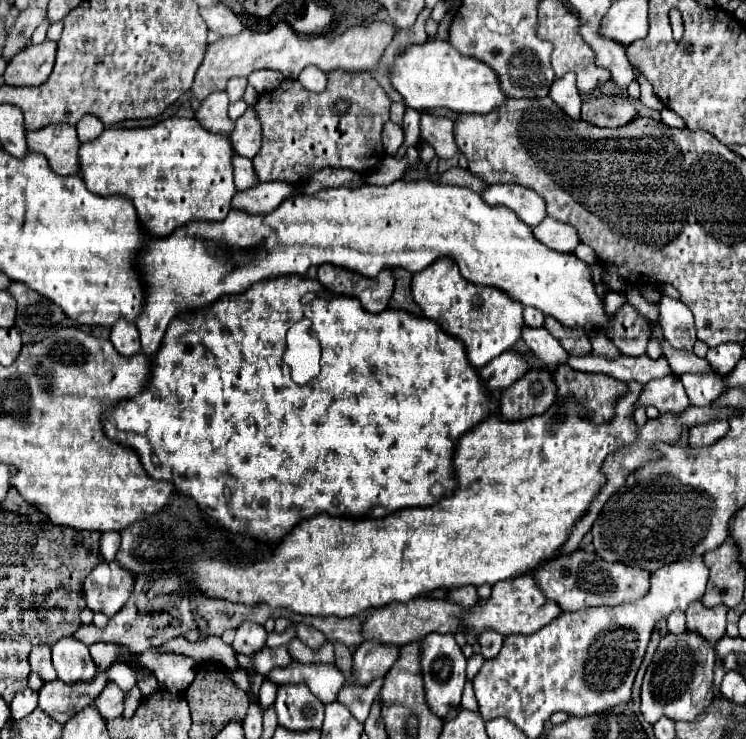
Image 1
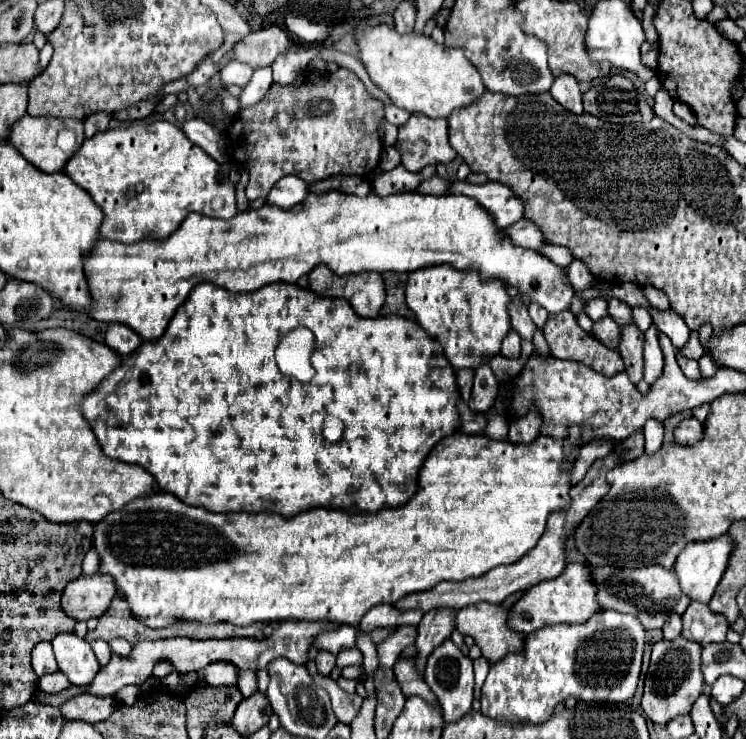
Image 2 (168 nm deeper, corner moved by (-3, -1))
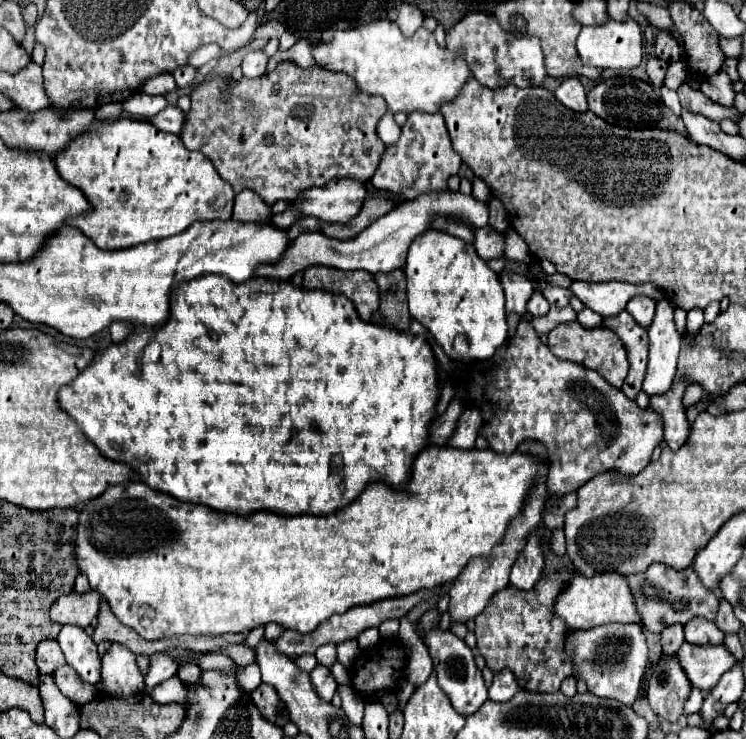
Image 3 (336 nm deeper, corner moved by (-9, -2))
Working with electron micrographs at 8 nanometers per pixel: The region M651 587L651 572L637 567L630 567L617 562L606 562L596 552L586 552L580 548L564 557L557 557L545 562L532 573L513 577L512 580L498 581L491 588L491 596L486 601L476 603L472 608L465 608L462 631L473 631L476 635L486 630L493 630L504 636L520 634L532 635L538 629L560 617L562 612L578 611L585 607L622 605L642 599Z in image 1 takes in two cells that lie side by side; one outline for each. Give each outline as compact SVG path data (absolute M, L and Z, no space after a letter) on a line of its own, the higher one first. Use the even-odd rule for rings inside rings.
M580 548L564 557L545 562L532 572L533 577L550 599L556 601L563 612L578 611L585 607L622 605L642 599L651 587L651 572L617 562L606 562L596 552Z
M523 574L512 580L498 581L491 588L491 596L486 601L476 603L472 608L465 608L462 631L473 631L476 635L486 630L493 630L504 636L520 634L532 635L538 629L560 617L563 609L550 599L536 583L533 574Z

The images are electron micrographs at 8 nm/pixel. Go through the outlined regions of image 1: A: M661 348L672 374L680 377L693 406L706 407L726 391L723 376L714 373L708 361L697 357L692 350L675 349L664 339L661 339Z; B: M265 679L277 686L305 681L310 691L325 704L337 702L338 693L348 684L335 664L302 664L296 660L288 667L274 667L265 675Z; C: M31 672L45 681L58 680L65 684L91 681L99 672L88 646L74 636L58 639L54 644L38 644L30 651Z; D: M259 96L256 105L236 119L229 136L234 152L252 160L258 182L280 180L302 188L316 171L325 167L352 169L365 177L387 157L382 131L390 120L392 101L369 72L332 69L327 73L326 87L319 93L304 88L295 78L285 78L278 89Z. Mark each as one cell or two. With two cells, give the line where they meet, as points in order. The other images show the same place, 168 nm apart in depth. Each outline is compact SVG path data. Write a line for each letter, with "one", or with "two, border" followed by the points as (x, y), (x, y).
A: two, border (713, 373), (709, 371), (685, 372), (680, 377)
B: one
C: two, border (50, 645), (50, 659), (57, 677)
D: two, border (254, 106), (253, 111), (260, 125), (261, 145), (252, 159)

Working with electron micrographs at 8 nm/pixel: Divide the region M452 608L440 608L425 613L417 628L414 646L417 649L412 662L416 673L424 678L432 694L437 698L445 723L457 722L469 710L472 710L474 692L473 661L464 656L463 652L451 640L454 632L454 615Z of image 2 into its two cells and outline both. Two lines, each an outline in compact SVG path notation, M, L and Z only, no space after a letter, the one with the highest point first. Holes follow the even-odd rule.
M452 608L430 610L425 613L419 625L416 626L417 636L414 646L417 649L417 654L412 657L412 662L420 677L423 678L425 675L429 655L454 632L455 612Z
M451 638L433 650L427 660L424 680L429 685L432 694L437 698L445 723L457 722L463 718L469 710L472 710L474 692L473 661L464 656L463 652L456 646Z

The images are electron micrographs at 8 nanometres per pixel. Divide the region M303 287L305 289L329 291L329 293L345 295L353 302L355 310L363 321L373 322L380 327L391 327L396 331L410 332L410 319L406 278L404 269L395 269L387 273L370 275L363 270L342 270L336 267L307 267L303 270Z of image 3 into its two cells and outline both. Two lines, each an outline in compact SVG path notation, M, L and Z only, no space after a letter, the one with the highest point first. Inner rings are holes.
M307 267L303 270L305 289L329 291L345 295L353 302L355 310L363 321L370 322L380 303L378 285L374 276L363 270L342 270L336 267Z
M395 269L387 273L375 274L380 303L370 322L380 327L391 327L396 331L410 332L410 319L406 278L404 269Z

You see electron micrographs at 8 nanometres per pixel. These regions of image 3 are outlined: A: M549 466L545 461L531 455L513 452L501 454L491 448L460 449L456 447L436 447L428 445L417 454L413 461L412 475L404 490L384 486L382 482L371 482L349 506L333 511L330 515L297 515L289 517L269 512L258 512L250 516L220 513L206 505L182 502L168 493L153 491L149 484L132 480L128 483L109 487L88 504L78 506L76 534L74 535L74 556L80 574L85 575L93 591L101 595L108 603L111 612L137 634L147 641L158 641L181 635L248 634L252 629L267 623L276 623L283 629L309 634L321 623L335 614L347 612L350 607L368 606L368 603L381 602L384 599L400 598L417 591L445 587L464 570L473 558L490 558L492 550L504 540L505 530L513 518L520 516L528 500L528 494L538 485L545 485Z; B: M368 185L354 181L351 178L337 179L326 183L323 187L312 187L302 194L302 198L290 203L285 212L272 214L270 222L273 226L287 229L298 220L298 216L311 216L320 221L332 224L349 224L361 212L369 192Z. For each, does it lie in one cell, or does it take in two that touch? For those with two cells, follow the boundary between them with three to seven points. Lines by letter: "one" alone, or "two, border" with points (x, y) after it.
A: one
B: one

